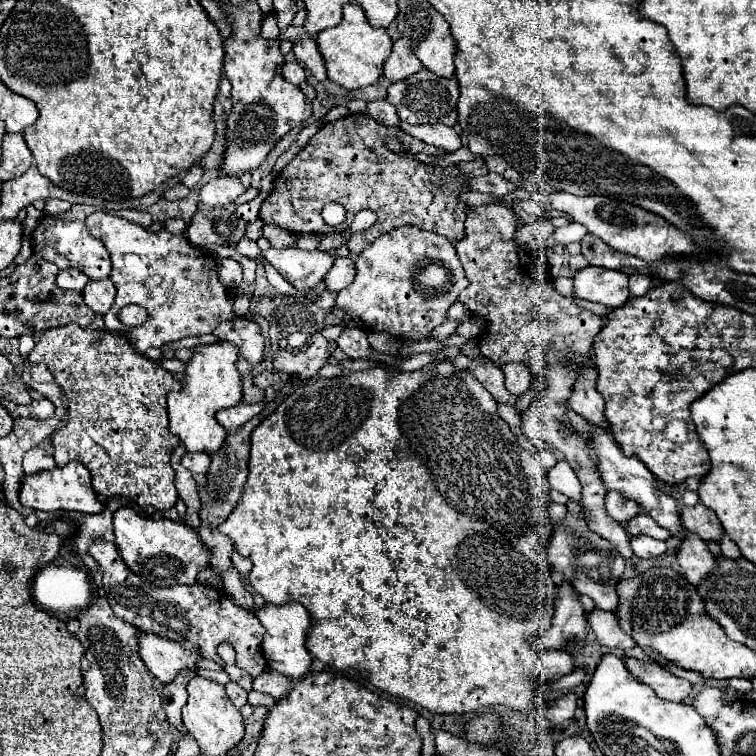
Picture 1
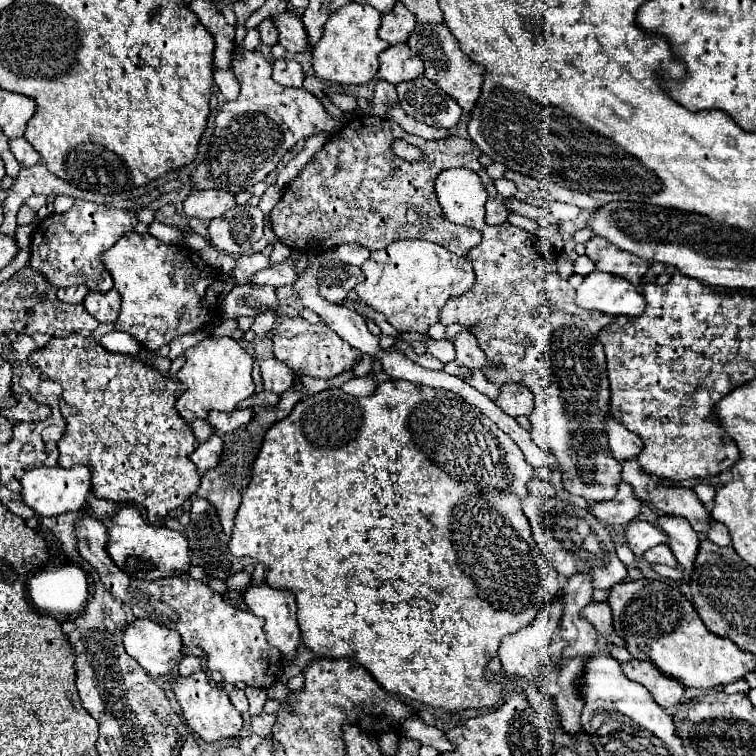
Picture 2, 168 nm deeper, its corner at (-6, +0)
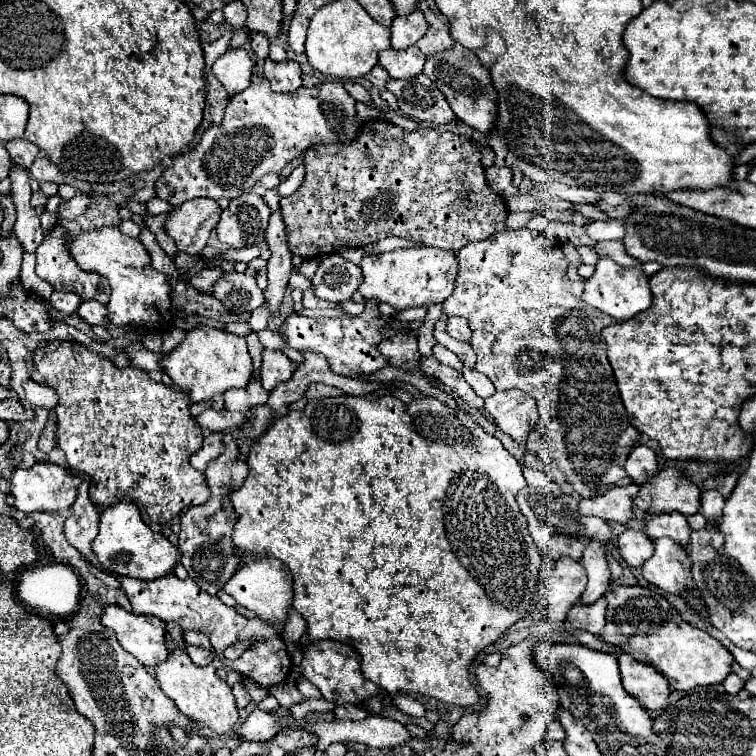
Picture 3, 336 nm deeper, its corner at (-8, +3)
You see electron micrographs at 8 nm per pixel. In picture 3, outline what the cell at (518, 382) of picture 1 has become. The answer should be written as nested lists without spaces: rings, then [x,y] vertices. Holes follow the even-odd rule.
[[[504,390],[486,398],[484,408],[496,418],[498,428],[520,446],[526,446],[528,434],[538,422],[538,408],[532,396],[520,390]]]

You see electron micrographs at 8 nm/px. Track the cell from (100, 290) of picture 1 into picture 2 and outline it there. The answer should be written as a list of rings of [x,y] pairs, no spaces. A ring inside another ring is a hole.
[[[110,289],[108,293],[90,291],[84,299],[84,307],[100,323],[114,323],[120,313],[120,295],[116,289]]]

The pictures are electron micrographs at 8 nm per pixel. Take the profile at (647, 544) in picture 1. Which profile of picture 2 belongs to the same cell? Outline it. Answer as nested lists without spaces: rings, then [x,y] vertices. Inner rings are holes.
[[[666,543],[648,549],[648,551],[644,553],[644,559],[646,559],[648,563],[664,563],[664,565],[668,565],[668,567],[678,567],[678,561],[674,559],[674,555],[672,555],[672,551],[670,551],[670,547],[668,547]]]

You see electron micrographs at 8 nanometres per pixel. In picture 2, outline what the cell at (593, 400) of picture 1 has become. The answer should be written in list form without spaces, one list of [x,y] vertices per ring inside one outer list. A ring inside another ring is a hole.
[[[606,417],[602,421],[604,431],[608,435],[608,449],[616,459],[632,459],[642,449],[642,441],[636,433],[628,431],[622,423],[618,423],[614,417]]]

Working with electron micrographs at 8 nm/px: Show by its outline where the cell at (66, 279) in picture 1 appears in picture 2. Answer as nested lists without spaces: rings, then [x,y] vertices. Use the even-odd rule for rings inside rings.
[[[72,285],[72,287],[62,287],[58,289],[58,299],[64,303],[82,303],[88,293],[86,285]]]

